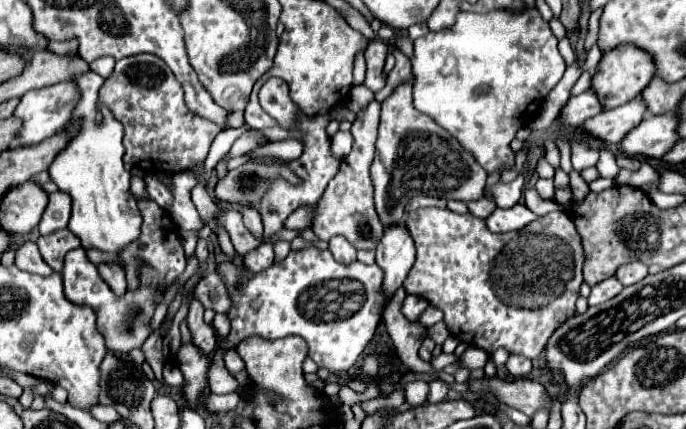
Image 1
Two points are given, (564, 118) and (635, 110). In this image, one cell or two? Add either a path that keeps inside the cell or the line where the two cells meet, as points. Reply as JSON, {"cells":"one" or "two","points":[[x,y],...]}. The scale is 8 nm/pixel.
{"cells":"two","points":[[582,125],[589,118],[592,118],[593,116],[600,114],[604,109]]}

